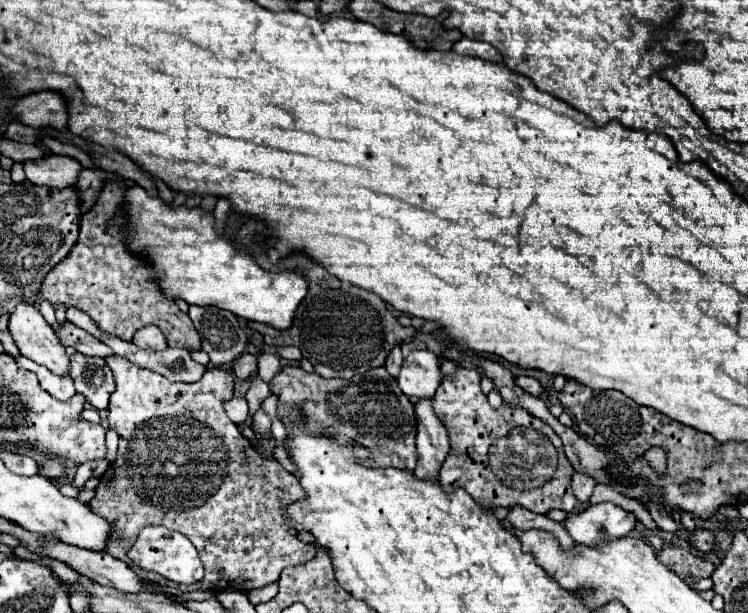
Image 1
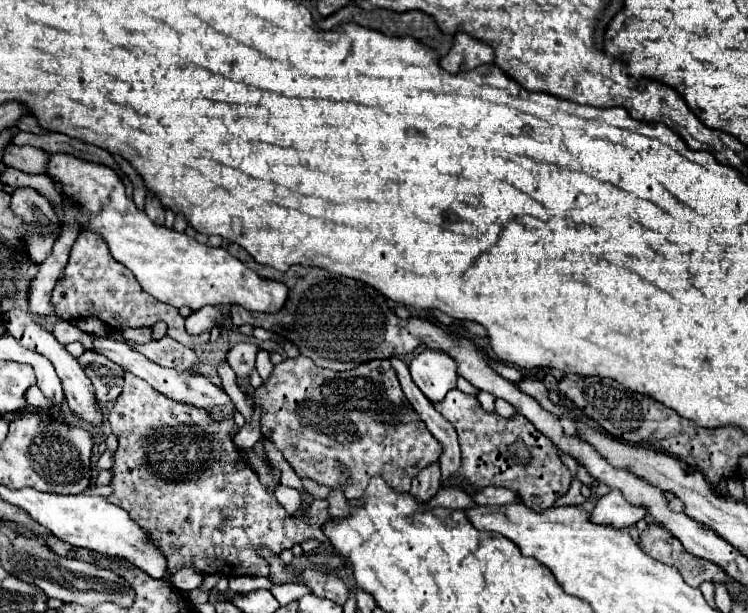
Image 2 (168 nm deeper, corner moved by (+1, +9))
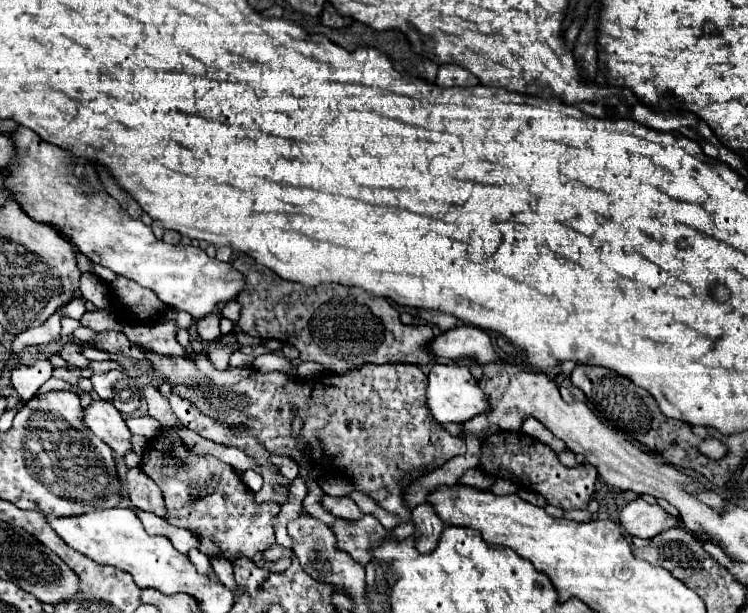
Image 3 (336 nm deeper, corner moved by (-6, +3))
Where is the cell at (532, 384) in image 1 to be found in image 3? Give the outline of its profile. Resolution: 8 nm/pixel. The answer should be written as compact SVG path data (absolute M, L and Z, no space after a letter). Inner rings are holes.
M461 325L435 337L429 351L431 355L439 355L445 359L459 359L463 355L477 357L479 363L493 363L499 359L491 347L489 335L471 325Z

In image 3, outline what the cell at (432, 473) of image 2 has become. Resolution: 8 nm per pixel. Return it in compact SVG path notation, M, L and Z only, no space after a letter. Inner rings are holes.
M429 503L415 507L411 513L411 521L413 521L416 529L414 533L415 549L423 551L423 555L427 551L433 551L435 543L439 543L439 535L443 533L445 523L437 517L437 513L433 511L433 507Z

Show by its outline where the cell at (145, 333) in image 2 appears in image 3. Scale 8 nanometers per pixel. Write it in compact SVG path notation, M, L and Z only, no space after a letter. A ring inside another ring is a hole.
M105 331L105 333L97 333L95 339L91 339L89 343L83 343L101 351L109 351L109 353L121 353L125 357L131 359L143 359L143 351L131 343L123 333L115 333L115 331Z

